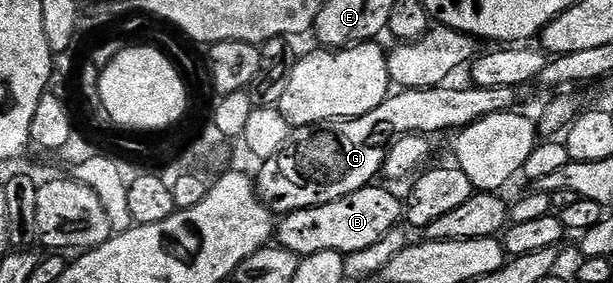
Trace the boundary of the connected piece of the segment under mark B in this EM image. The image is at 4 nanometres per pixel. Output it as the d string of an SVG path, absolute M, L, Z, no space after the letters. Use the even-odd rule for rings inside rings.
M371 184L335 202L285 215L276 226L277 245L299 256L329 250L347 255L369 248L376 240L384 240L388 232L399 229L404 218L404 202L399 195L397 198L392 191L378 185Z

